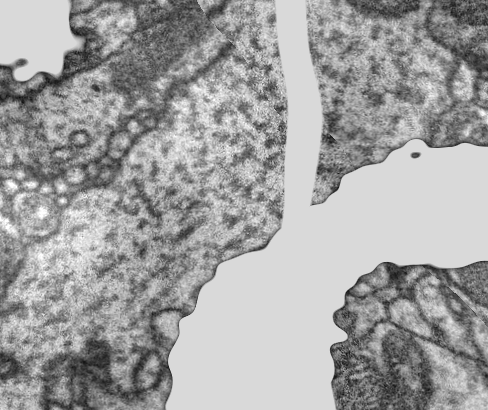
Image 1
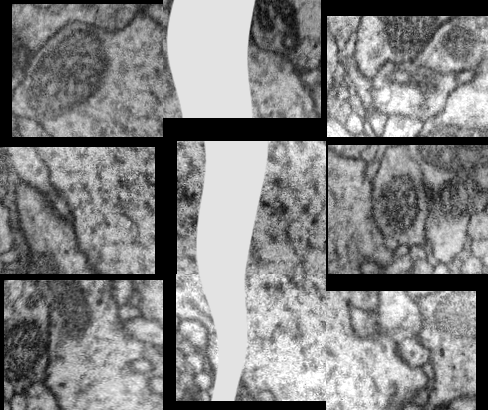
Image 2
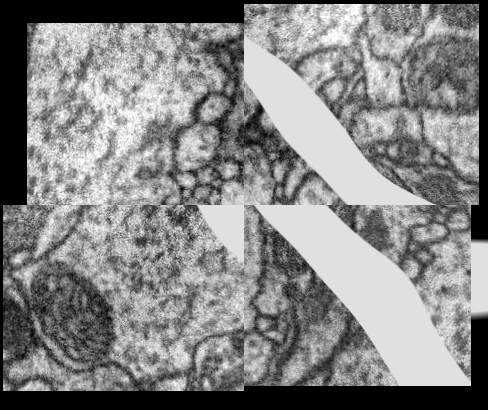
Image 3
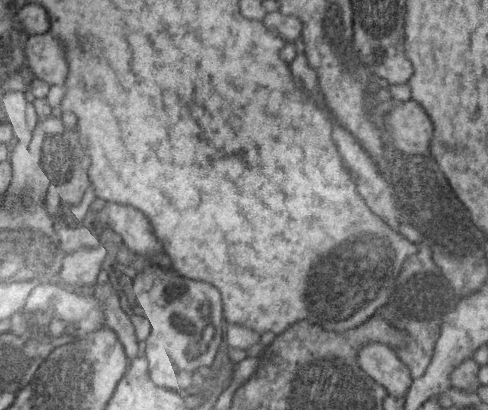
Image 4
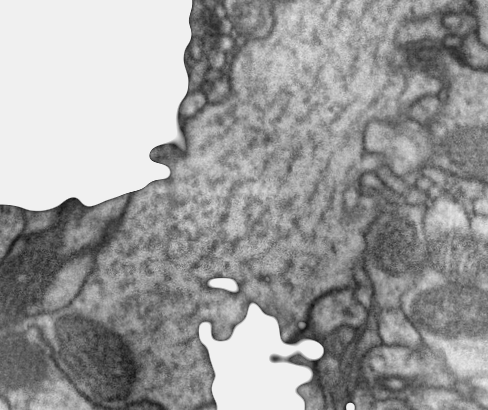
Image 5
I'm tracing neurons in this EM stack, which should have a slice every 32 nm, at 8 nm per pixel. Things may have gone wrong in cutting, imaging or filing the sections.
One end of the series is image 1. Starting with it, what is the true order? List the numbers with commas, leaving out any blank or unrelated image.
1, 5, 2, 3, 4

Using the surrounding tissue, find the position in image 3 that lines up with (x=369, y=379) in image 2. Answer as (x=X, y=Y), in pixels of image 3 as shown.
(x=167, y=75)

